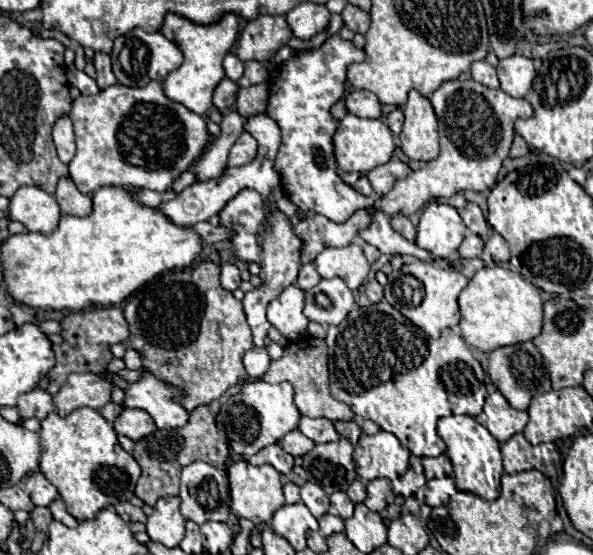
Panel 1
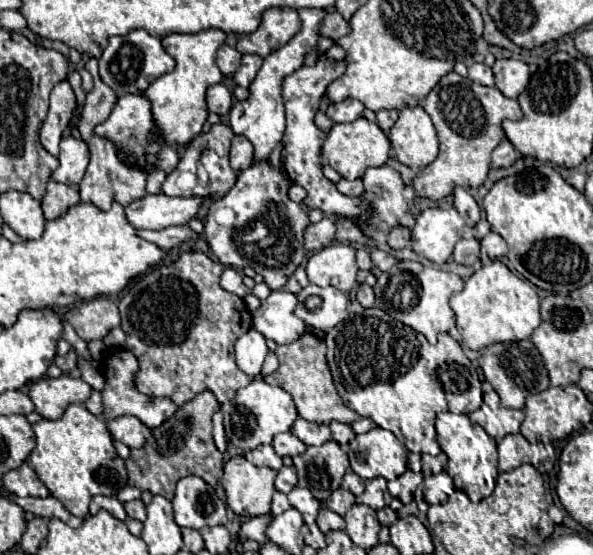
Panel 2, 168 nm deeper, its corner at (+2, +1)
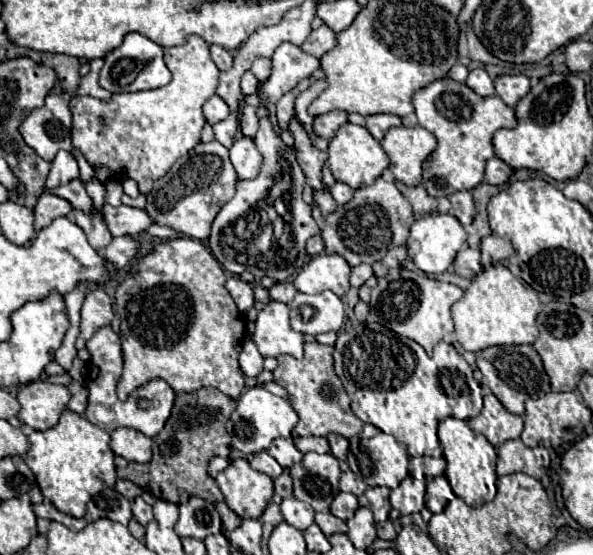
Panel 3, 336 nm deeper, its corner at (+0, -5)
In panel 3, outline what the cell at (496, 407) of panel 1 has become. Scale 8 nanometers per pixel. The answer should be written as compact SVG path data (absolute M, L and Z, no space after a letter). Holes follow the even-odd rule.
M486 394L482 412L476 418L470 418L468 426L474 432L484 434L492 446L500 446L506 440L518 438L524 428L524 422L522 416L508 412L494 394Z

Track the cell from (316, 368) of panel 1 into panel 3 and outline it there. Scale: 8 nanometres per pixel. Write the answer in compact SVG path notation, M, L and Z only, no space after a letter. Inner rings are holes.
M318 342L304 344L304 356L298 360L290 354L278 356L278 368L274 370L274 382L284 386L292 398L292 406L298 412L300 420L294 426L294 436L328 436L336 432L344 438L358 436L362 432L362 422L350 410L350 398L336 378L332 366L332 346Z

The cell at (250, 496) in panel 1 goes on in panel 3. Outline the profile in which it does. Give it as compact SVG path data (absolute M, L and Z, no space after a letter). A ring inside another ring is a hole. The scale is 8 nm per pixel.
M244 458L230 462L226 470L216 476L216 482L226 498L226 504L242 518L260 518L272 500L272 478L264 472L252 470Z

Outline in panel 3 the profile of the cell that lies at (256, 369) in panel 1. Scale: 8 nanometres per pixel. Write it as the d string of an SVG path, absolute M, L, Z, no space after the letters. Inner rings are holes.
M246 340L244 348L240 352L240 368L242 368L242 372L246 376L250 376L250 378L256 378L262 372L262 362L264 362L264 356L258 352L256 342Z

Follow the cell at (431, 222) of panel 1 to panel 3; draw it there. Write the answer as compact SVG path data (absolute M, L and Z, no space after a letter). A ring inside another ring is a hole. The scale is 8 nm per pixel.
M426 214L420 220L416 220L410 228L410 238L406 242L408 254L414 260L414 264L426 272L426 274L440 274L450 268L450 264L456 258L456 252L466 242L466 230L452 214Z

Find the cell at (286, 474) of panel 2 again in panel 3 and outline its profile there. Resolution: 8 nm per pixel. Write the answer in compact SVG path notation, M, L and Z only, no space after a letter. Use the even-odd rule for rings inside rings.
M284 470L276 480L274 480L274 502L280 504L284 498L292 496L292 476L288 470Z

